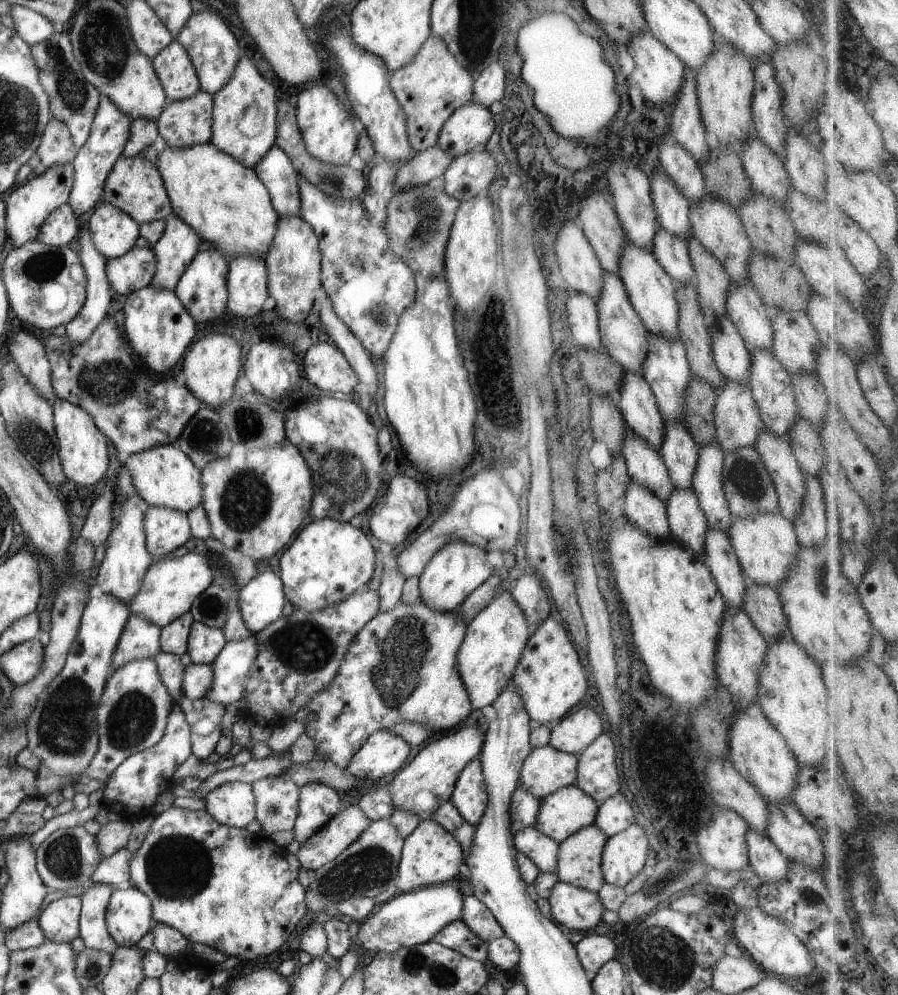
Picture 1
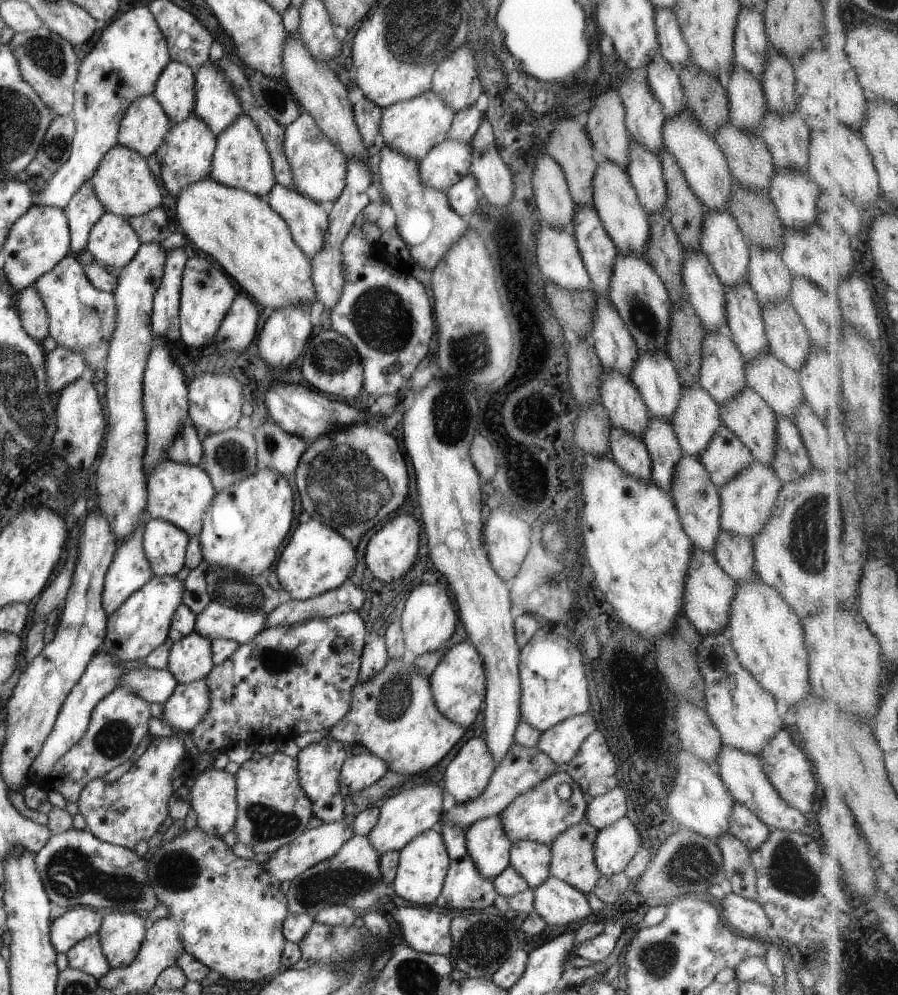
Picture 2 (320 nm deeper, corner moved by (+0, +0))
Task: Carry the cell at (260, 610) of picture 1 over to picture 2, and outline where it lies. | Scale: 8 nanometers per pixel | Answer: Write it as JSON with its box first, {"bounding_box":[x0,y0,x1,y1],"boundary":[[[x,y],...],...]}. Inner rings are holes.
{"bounding_box":[193,601,265,645],"boundary":[[[210,601],[196,615],[193,630],[211,641],[227,638],[241,645],[264,628],[265,618],[261,610],[236,610]]]}

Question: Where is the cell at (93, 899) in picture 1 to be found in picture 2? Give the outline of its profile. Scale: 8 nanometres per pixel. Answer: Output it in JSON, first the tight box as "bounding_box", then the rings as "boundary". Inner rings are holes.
{"bounding_box":[67,934,110,979],"boundary":[[[89,934],[87,938],[79,940],[71,946],[67,953],[68,966],[73,970],[79,970],[83,974],[89,974],[92,978],[101,979],[110,970],[109,962],[101,950],[98,934]]]}

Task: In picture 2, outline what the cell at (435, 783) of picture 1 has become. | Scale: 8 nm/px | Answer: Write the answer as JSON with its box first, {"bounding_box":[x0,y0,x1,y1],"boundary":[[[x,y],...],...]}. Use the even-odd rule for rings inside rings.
{"bounding_box":[366,782,442,855],"boundary":[[[430,782],[415,785],[408,790],[399,790],[397,794],[385,798],[379,806],[379,816],[373,829],[366,835],[371,846],[375,846],[375,852],[381,855],[383,852],[403,849],[417,834],[425,830],[437,827],[442,808],[442,786],[439,783]]]}

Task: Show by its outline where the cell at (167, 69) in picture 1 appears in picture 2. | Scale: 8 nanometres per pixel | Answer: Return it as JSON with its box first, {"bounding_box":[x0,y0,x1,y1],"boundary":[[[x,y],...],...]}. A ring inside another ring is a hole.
{"bounding_box":[153,60,195,123],"boundary":[[[171,60],[155,82],[153,98],[159,102],[169,123],[182,122],[194,110],[195,70]]]}

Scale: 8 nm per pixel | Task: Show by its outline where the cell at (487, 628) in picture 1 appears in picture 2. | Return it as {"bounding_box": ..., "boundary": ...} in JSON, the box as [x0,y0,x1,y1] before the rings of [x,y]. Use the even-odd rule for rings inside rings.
{"bounding_box":[429,640,487,729],"boundary":[[[469,640],[454,644],[447,649],[429,677],[429,688],[431,688],[432,698],[435,700],[435,708],[445,716],[445,719],[449,718],[451,722],[455,722],[465,729],[473,723],[477,713],[483,710],[486,686],[487,678],[483,662],[475,646]]]}

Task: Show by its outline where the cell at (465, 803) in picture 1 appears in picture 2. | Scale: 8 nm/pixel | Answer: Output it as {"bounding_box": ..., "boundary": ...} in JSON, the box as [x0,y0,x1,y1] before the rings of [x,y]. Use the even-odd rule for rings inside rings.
{"bounding_box":[443,738,495,803],"boundary":[[[483,738],[467,740],[443,772],[443,788],[455,803],[473,802],[488,784],[495,764]]]}

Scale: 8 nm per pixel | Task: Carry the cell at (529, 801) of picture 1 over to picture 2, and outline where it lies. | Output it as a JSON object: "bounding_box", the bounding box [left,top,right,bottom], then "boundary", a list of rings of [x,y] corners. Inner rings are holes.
{"bounding_box":[465,815,511,881],"boundary":[[[498,815],[476,821],[465,832],[465,844],[475,869],[493,881],[509,865],[511,842]]]}

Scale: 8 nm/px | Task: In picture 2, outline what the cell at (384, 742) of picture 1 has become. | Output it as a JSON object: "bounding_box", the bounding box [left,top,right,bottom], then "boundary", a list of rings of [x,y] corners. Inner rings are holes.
{"bounding_box":[339,749,387,795],"boundary":[[[364,749],[357,756],[345,758],[339,772],[339,787],[343,795],[345,791],[357,792],[379,780],[387,771],[387,762]]]}

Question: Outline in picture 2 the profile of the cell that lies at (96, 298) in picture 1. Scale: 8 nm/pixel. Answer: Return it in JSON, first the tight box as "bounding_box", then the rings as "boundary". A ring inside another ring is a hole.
{"bounding_box":[45,346,87,394],"boundary":[[[58,346],[45,354],[47,392],[58,394],[68,383],[83,377],[87,364],[81,352]]]}

